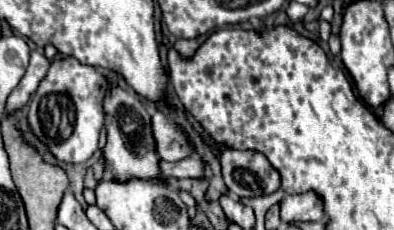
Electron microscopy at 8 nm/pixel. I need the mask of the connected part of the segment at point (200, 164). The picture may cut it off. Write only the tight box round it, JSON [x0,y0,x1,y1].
[160,157,206,179]

